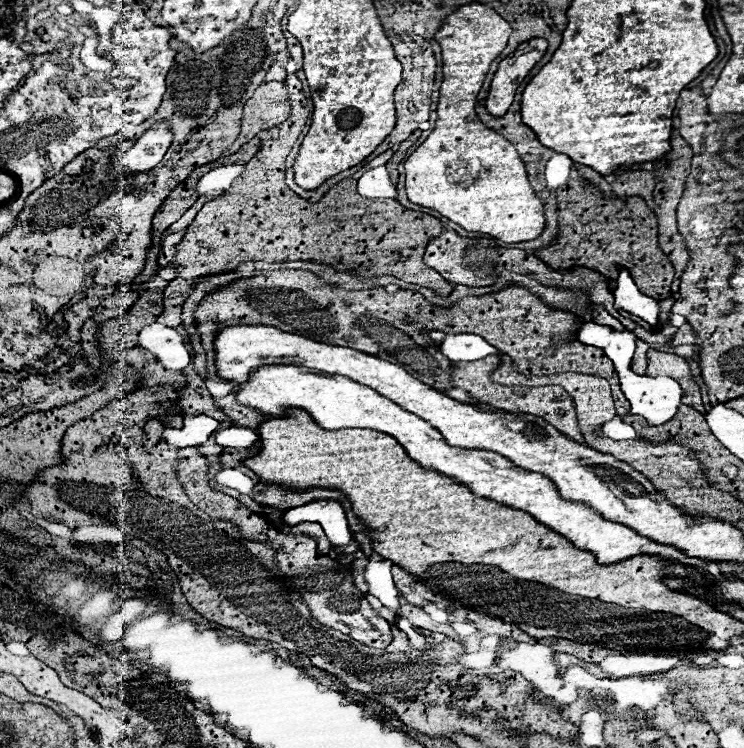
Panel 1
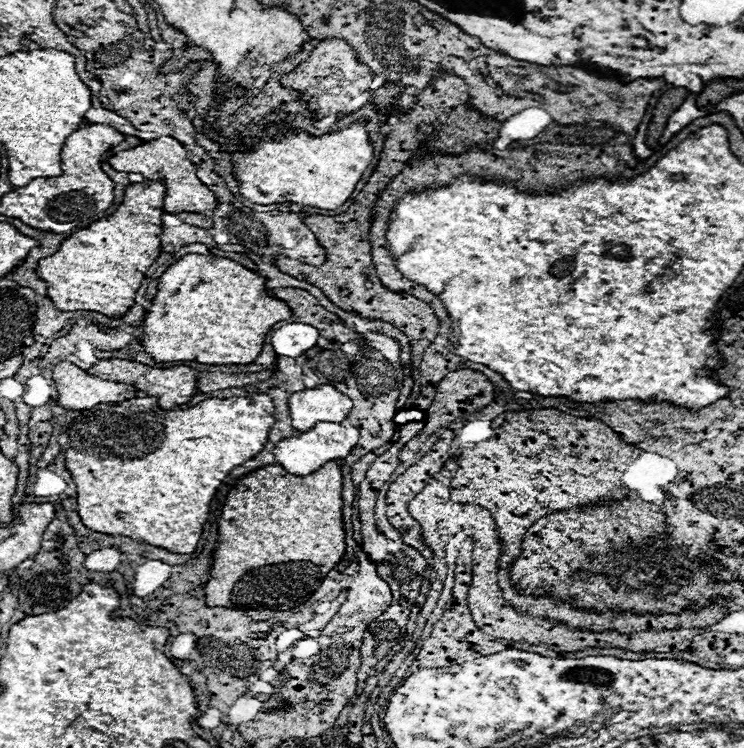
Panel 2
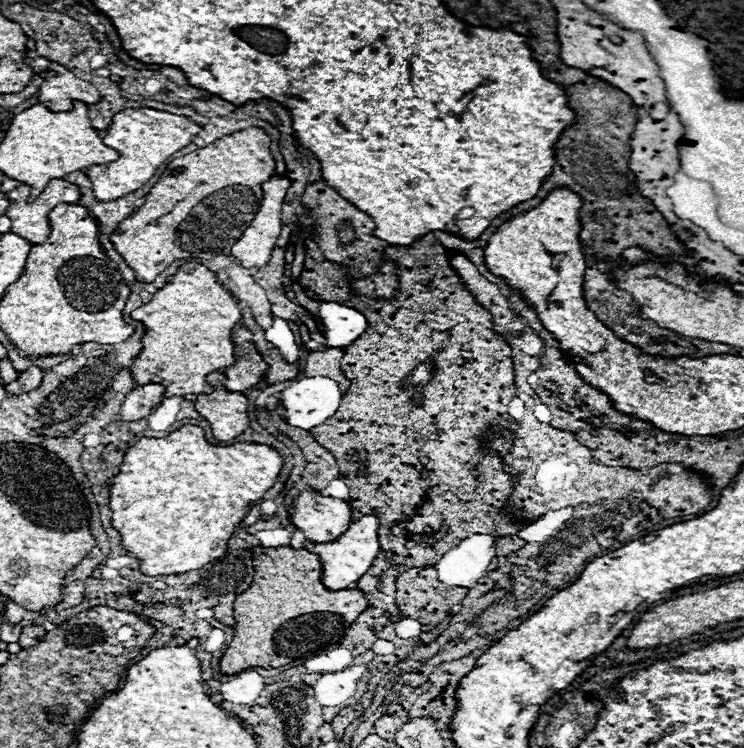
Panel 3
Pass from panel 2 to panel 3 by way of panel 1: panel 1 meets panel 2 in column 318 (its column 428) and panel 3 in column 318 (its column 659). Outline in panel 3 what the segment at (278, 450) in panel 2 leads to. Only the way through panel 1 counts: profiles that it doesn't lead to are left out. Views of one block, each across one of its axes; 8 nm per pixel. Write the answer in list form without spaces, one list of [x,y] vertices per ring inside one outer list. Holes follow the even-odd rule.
[[[364,514],[362,518],[354,520],[348,530],[336,540],[336,542],[326,542],[326,544],[314,544],[314,542],[304,542],[306,550],[312,554],[320,556],[322,562],[322,584],[330,590],[346,590],[354,588],[358,578],[372,566],[380,544],[378,544],[378,518],[372,514]]]

